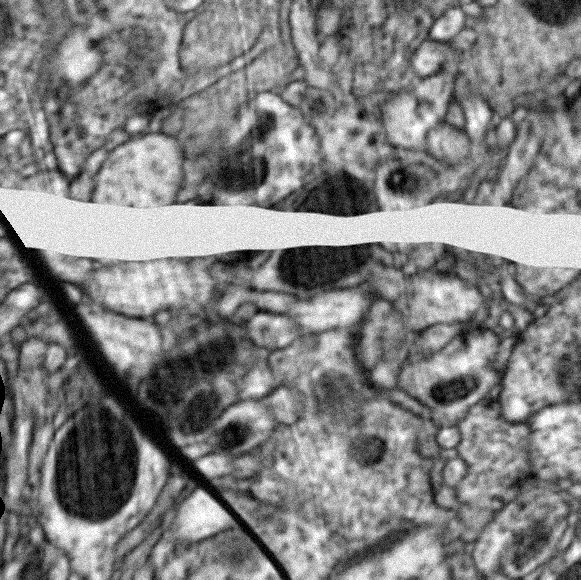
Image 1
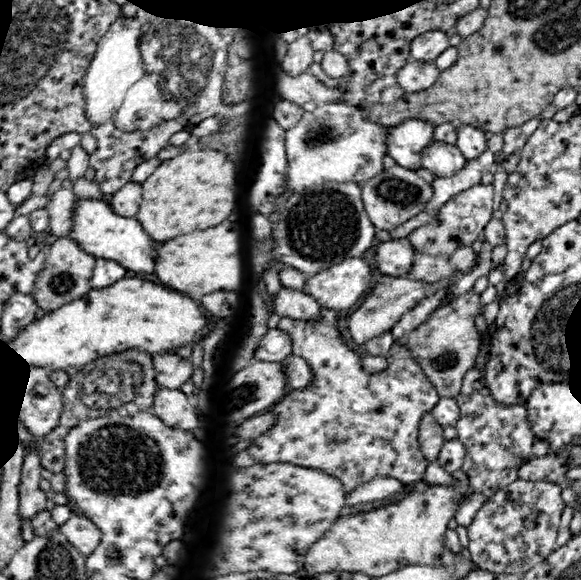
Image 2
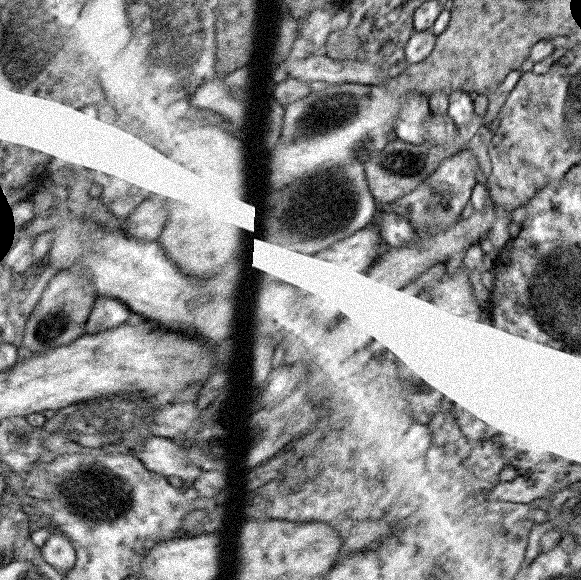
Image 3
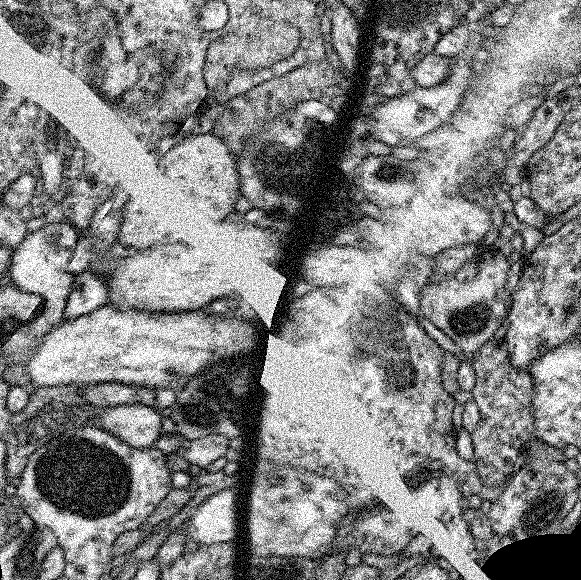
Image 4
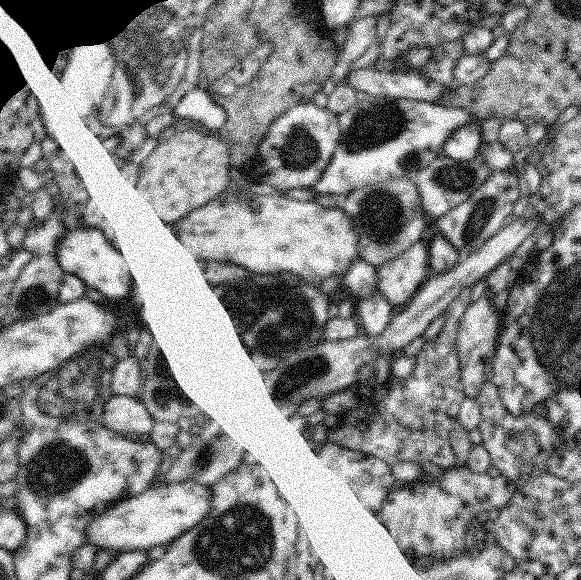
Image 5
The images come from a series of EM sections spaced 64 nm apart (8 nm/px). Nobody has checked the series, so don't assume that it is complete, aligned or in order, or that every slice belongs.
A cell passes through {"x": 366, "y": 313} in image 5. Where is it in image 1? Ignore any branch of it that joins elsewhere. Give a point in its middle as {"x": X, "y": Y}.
{"x": 273, "y": 332}

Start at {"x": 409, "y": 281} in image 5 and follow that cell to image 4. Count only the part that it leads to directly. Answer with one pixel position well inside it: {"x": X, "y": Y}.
{"x": 323, "y": 269}

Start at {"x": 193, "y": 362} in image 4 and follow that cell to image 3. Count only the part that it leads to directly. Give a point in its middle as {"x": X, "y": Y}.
{"x": 133, "y": 361}

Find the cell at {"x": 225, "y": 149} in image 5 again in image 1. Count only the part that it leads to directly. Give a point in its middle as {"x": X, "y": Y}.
{"x": 142, "y": 176}

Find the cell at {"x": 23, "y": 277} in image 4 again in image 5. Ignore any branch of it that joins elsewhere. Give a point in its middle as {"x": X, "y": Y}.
{"x": 84, "y": 252}

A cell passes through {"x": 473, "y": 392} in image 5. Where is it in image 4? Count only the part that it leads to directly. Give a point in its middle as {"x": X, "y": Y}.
{"x": 466, "y": 309}

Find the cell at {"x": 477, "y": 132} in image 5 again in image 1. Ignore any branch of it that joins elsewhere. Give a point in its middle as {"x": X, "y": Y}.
{"x": 405, "y": 119}

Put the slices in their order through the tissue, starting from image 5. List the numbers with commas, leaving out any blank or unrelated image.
5, 3, 2, 1, 4

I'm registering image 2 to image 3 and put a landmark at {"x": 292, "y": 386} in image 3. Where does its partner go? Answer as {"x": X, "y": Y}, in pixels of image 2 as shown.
{"x": 290, "y": 346}

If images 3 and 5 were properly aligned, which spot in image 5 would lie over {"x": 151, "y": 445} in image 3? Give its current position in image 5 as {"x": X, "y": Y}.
{"x": 108, "y": 406}

